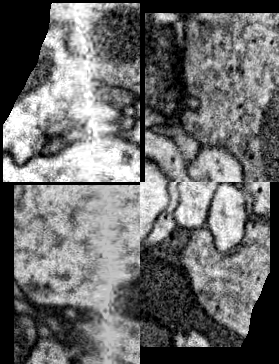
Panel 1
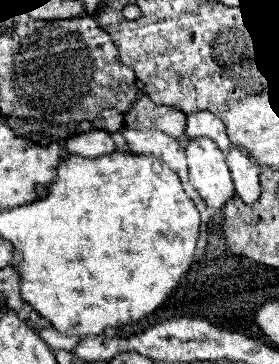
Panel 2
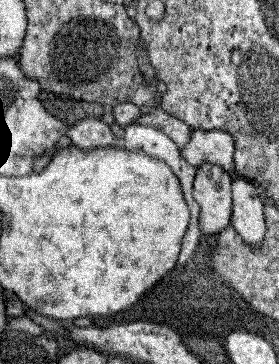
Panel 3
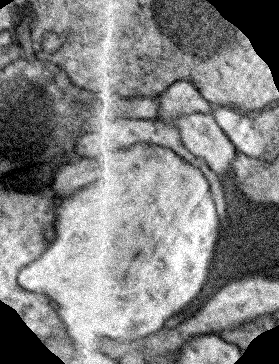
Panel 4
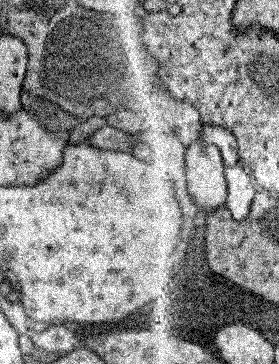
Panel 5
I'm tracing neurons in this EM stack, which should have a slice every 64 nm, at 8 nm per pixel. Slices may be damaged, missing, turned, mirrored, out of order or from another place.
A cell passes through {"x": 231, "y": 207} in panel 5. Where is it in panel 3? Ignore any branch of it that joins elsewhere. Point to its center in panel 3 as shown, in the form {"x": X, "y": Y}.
{"x": 248, "y": 221}

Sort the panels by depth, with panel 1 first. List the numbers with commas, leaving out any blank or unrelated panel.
1, 3, 4, 2, 5

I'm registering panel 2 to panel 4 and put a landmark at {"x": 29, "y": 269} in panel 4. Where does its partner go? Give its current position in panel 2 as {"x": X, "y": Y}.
{"x": 9, "y": 215}

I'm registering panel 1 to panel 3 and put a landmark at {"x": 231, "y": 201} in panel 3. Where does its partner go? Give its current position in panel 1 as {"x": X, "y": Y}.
{"x": 213, "y": 199}

